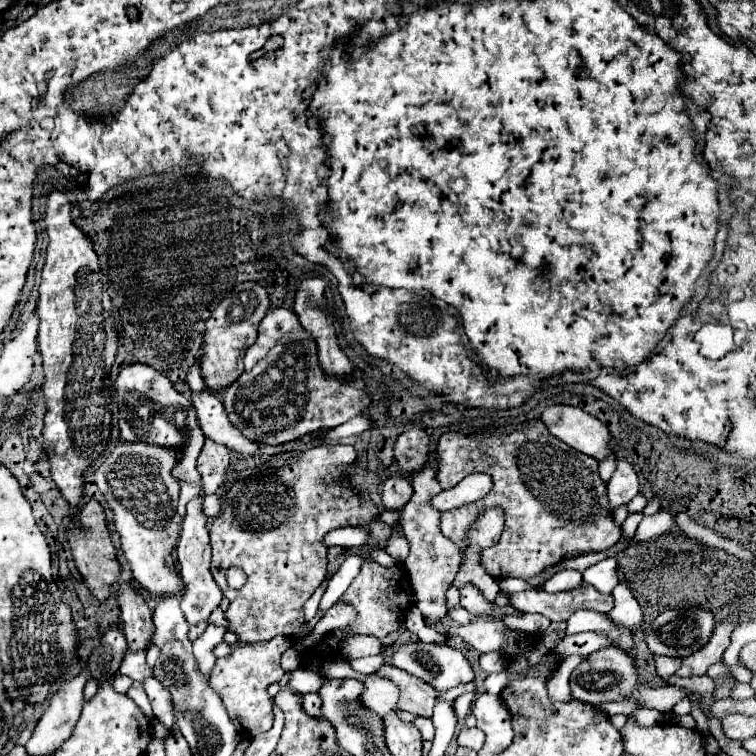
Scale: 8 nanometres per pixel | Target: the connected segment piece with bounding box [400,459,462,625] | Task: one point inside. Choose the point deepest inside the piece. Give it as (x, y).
(433, 562)

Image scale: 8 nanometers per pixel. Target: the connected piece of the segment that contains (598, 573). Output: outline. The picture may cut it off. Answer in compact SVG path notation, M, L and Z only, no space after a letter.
M606 558L586 569L583 573L583 579L587 584L595 587L600 593L610 594L619 583L616 569L616 558Z

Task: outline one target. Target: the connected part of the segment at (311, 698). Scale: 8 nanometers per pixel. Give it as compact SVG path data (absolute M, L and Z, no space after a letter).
M306 693L306 695L302 695L302 707L304 707L304 711L306 711L310 717L324 719L320 713L321 702L317 693Z

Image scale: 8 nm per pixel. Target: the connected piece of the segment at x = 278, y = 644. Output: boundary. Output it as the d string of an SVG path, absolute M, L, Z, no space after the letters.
M276 635L268 643L234 647L228 657L216 661L210 673L210 685L220 693L230 713L230 719L234 721L242 737L256 737L272 727L274 713L272 713L272 697L268 695L268 687L282 679L284 669L280 667L280 657L288 647L290 647L290 639Z

